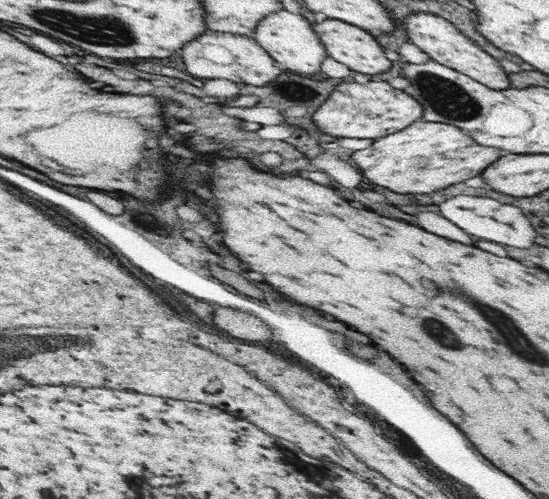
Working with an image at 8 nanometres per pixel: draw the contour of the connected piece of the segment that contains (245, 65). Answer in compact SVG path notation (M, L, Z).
M205 33L193 43L187 43L183 47L183 61L187 71L193 77L199 79L229 79L229 81L241 81L247 85L263 87L265 83L273 81L281 71L277 69L275 61L263 51L257 41L245 37L245 35L231 35L231 33Z

